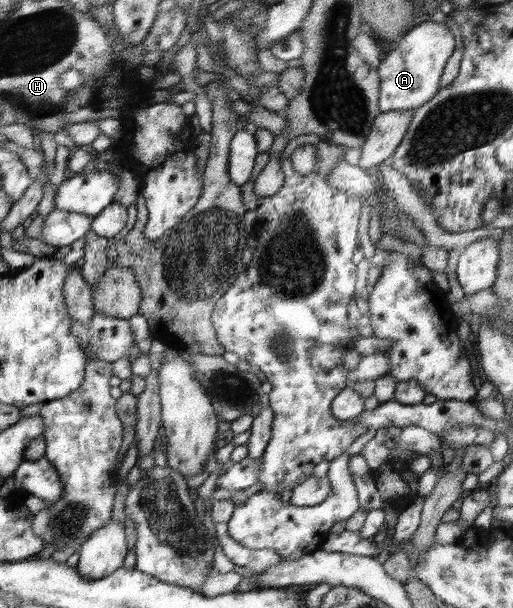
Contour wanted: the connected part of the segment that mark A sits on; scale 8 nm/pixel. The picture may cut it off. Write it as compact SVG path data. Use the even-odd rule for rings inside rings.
M421 19L403 36L396 48L389 52L378 66L379 109L412 111L426 104L441 89L440 81L447 60L456 50L456 40L446 23Z

